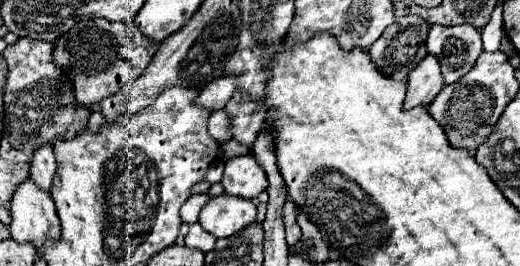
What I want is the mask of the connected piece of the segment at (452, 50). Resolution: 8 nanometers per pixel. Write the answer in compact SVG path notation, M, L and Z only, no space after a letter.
M431 25L427 35L427 49L439 59L445 85L451 85L475 65L483 45L481 35L473 25Z

